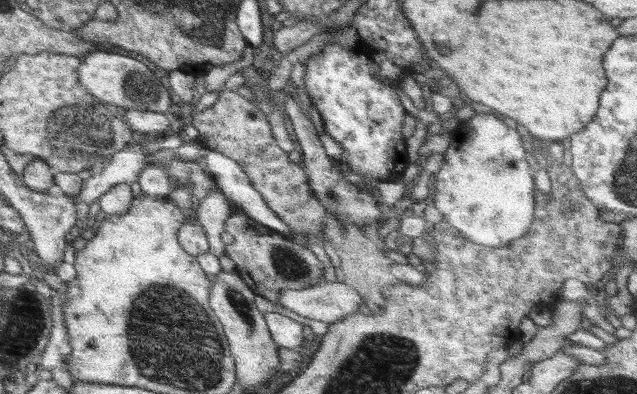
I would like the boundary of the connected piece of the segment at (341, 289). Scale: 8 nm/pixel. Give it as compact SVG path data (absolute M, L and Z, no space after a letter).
M340 282L284 290L275 303L300 316L326 323L363 311L364 306L358 291Z

